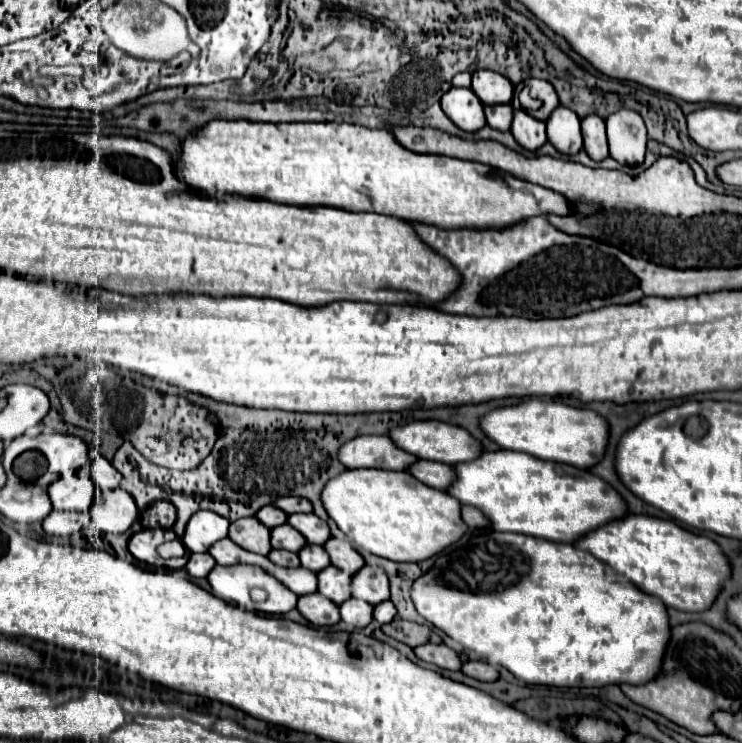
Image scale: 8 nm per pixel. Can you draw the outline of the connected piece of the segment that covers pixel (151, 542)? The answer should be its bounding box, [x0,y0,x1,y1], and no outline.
[128,529,176,569]

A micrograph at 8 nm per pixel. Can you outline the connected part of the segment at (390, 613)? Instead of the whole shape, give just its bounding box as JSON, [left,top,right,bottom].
[374,601,396,623]

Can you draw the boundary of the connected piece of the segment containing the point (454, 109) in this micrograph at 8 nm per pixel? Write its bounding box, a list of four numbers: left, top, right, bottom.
[440,87,486,131]

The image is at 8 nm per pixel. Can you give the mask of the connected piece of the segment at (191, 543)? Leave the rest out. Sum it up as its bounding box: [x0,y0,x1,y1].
[182,511,230,553]

